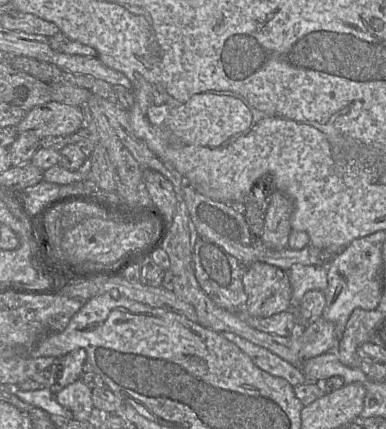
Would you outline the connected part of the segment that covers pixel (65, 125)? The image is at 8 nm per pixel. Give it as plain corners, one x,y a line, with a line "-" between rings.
57,101
32,108
16,125
18,134
33,133
40,139
47,136
70,136
82,127
82,108

